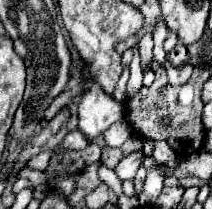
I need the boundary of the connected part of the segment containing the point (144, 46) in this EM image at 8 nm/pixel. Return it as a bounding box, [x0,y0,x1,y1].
[139,33,154,70]

